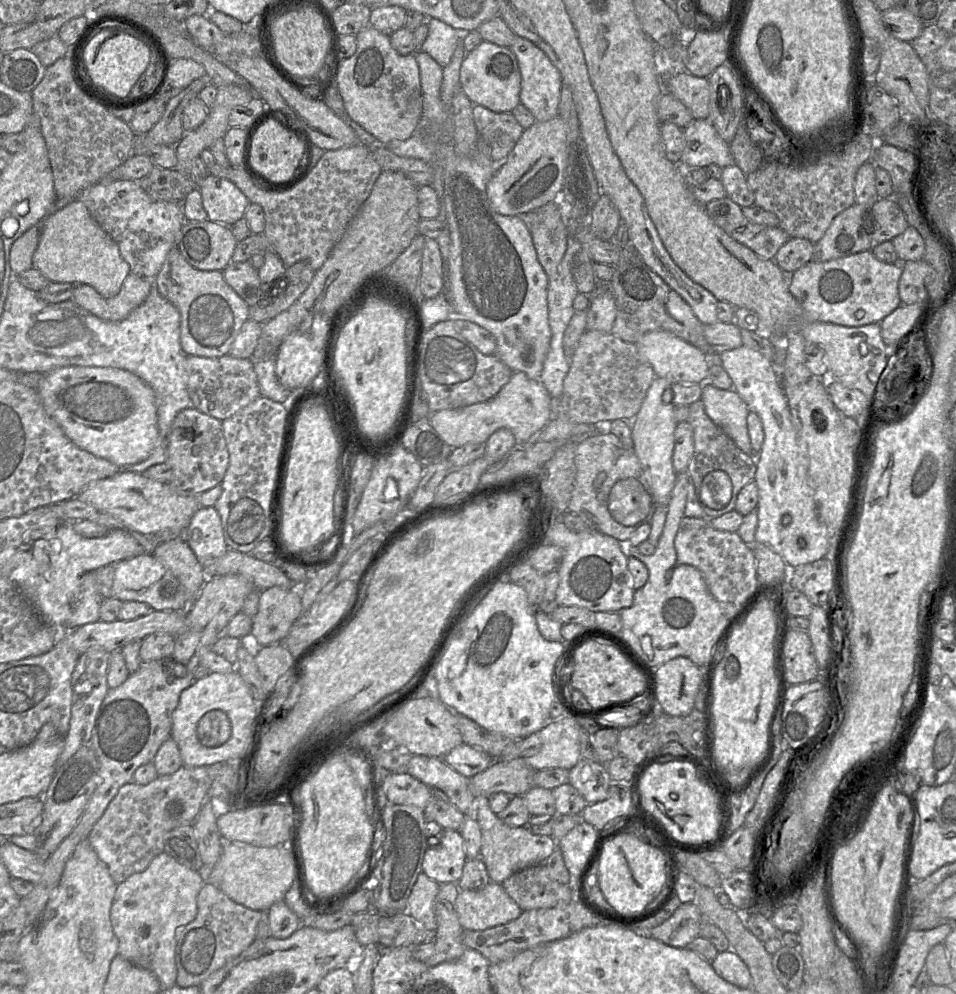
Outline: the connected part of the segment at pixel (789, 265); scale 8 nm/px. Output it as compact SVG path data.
M790 238L776 253L775 257L774 257L774 262L789 276L789 286L790 286L790 275L793 274L797 269L799 269L800 267L802 267L803 265L807 264L809 261L811 261L812 259L812 255L813 255L813 251L814 251L814 243L809 241L808 239L805 238Z

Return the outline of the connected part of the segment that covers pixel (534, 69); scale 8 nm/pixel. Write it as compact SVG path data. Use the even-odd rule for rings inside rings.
M516 35L509 49L517 59L521 75L520 104L533 114L536 122L545 122L558 116L562 88L559 70L540 48L526 38Z

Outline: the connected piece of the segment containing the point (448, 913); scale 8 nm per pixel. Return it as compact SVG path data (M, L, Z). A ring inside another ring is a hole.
M456 883L440 884L439 892L434 900L434 913L437 921L436 937L434 940L434 953L430 958L428 958L424 962L428 968L444 962L454 961L459 957L461 957L464 951L466 950L466 947L462 943L462 932L463 930L469 930L469 929L463 929L458 920L458 916L455 910L455 901L458 896L458 893L459 893L459 888L457 887Z

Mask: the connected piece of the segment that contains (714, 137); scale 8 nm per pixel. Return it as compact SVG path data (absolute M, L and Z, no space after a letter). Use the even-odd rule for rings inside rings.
M694 119L682 129L686 140L682 166L700 168L716 164L724 168L734 165L730 144L718 134L708 119Z

